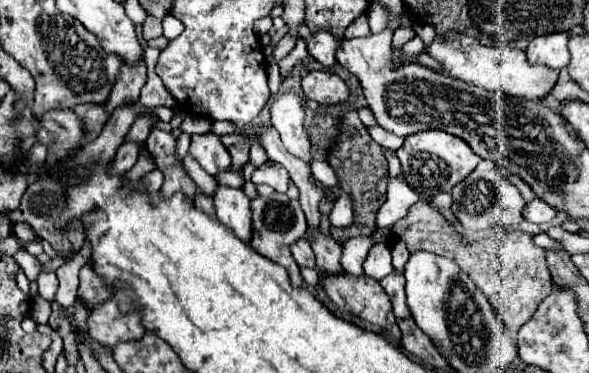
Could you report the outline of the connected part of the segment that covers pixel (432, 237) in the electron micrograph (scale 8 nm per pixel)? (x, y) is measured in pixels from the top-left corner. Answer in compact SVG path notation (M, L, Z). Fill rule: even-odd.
M418 201L410 207L408 215L392 225L390 243L406 243L408 251L430 251L456 261L456 265L468 273L474 285L488 297L496 315L508 331L518 331L526 319L536 311L540 301L552 289L552 277L546 263L546 251L534 245L534 235L522 231L494 233L484 239L468 239L456 231L456 227L432 205Z

